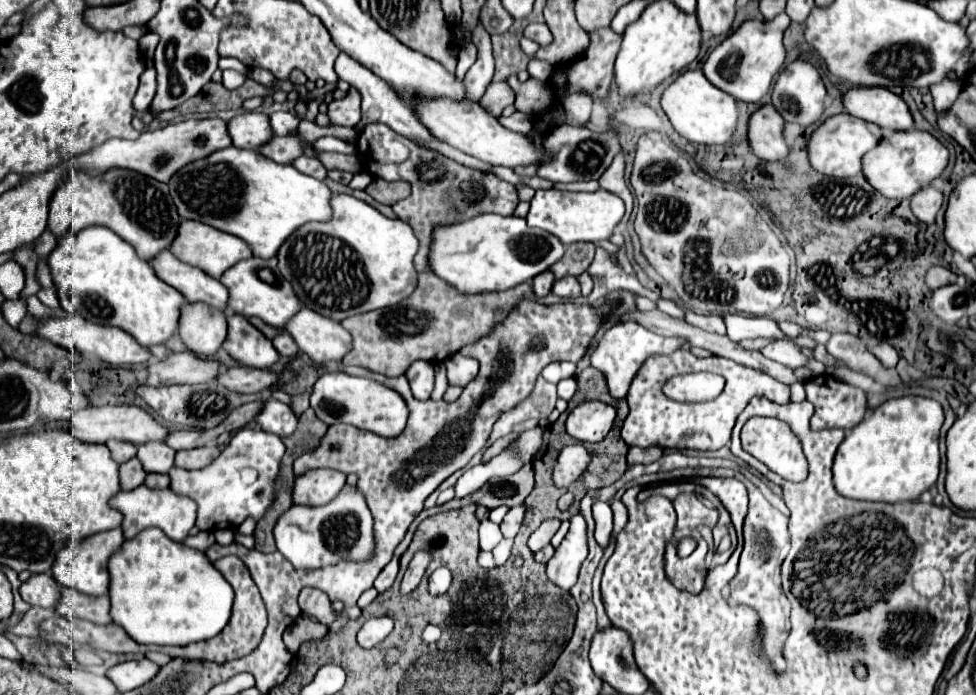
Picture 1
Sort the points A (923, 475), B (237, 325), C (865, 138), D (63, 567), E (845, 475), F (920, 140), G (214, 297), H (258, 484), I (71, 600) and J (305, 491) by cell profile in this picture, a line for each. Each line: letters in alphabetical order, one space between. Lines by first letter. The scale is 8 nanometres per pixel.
A E
B
C
D
F
G
H
I
J

